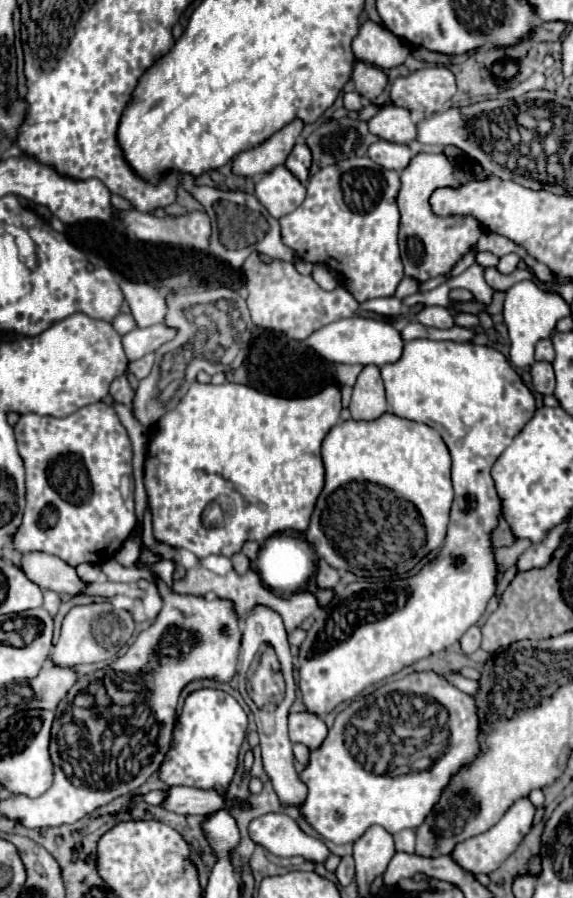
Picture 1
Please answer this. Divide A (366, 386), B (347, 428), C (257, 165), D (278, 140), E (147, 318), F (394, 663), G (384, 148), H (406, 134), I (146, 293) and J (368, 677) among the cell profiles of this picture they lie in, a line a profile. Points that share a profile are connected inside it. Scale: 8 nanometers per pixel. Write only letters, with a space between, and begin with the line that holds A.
A
B
C D
E I
F J
G
H

